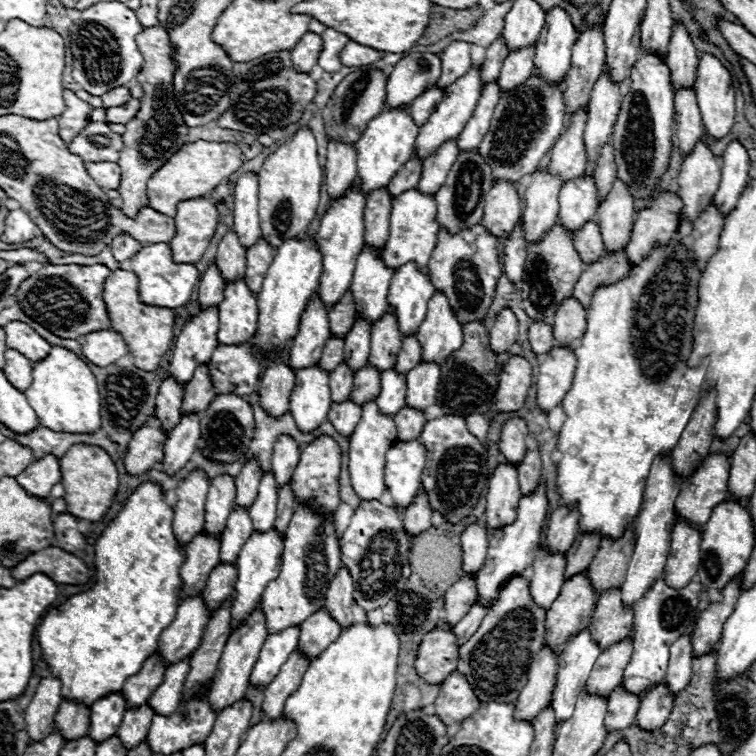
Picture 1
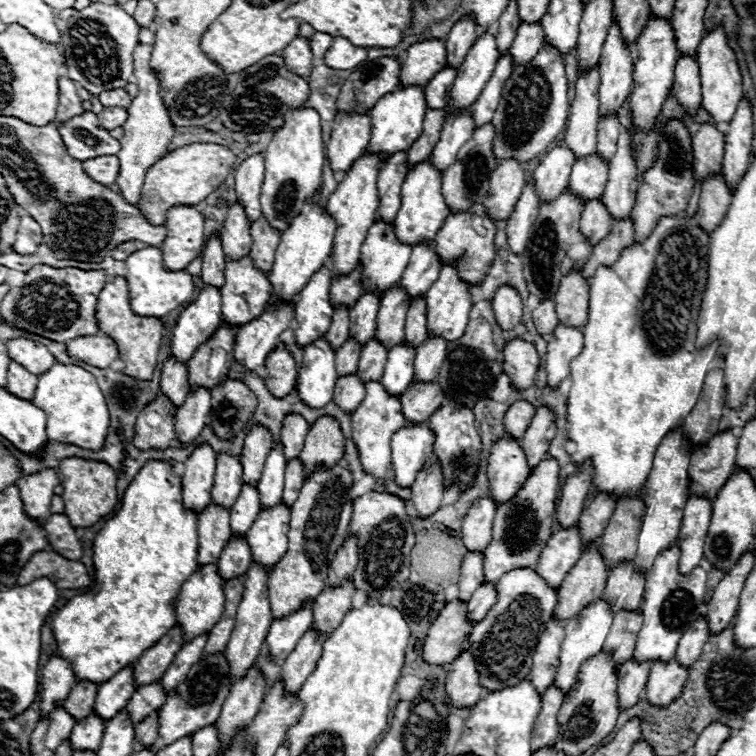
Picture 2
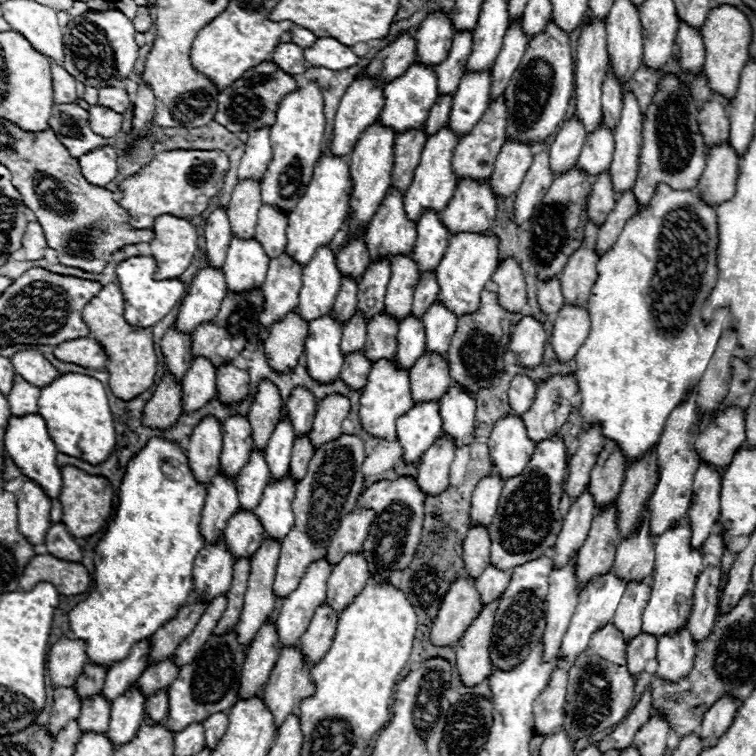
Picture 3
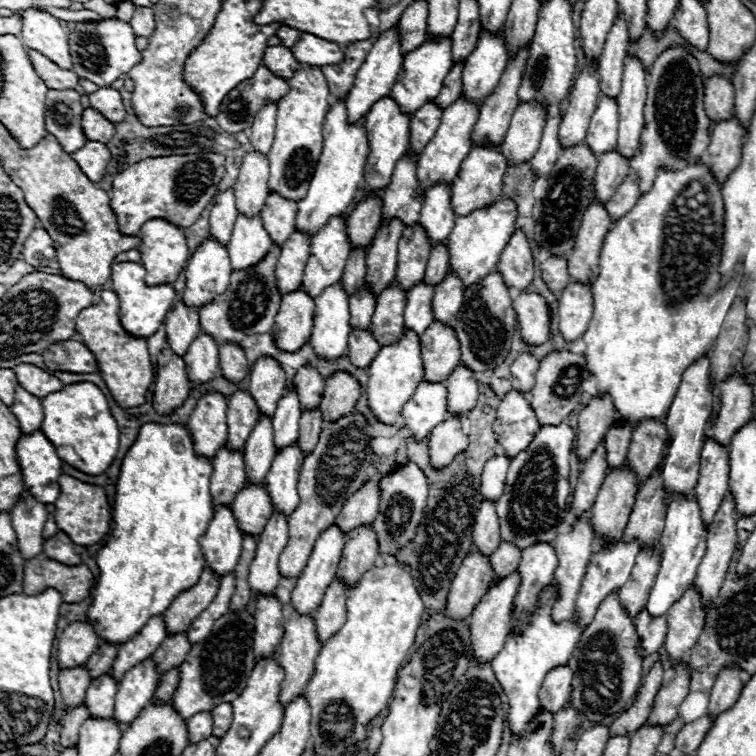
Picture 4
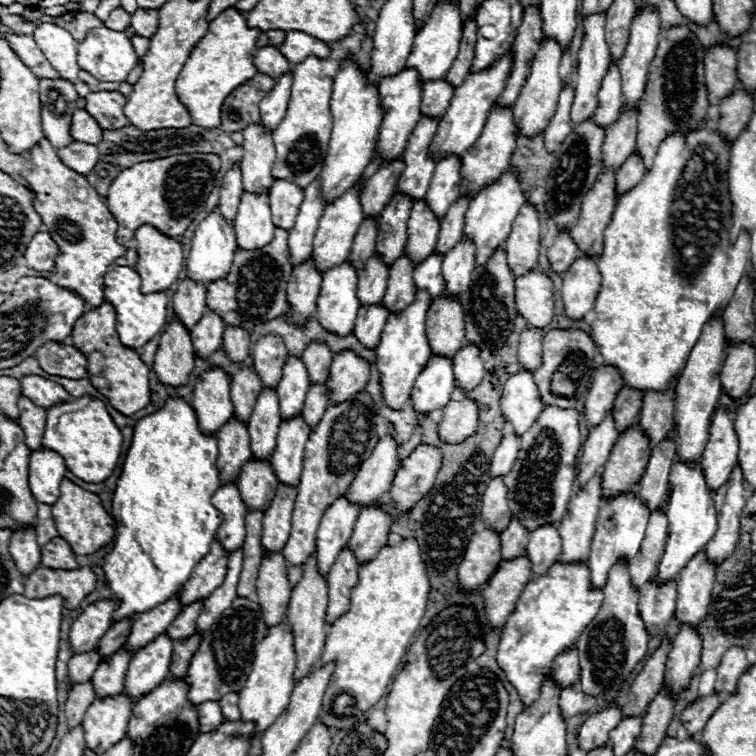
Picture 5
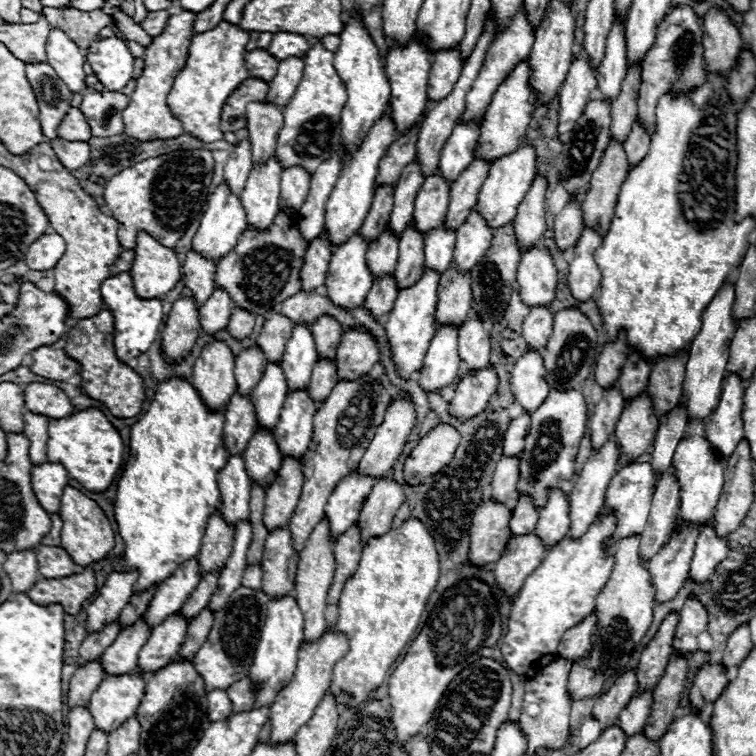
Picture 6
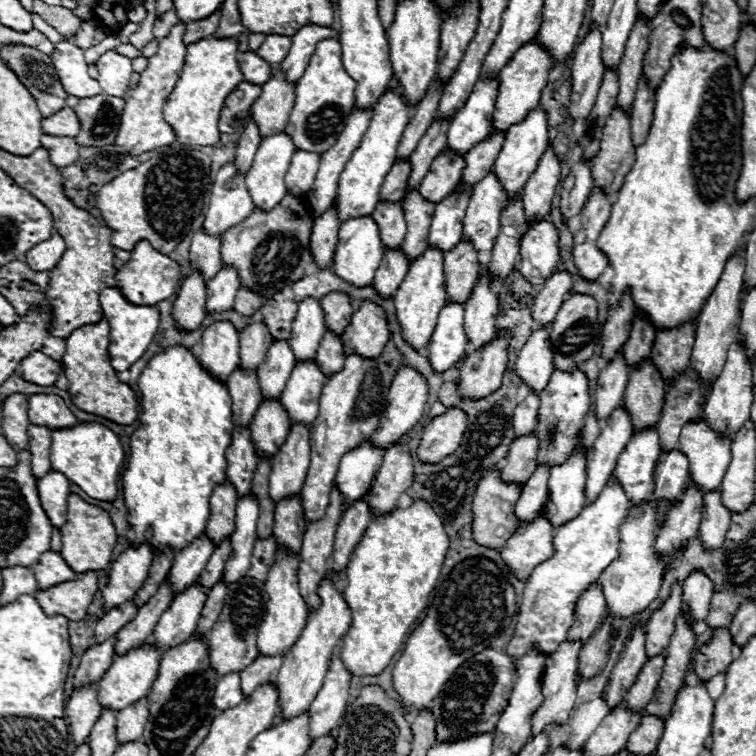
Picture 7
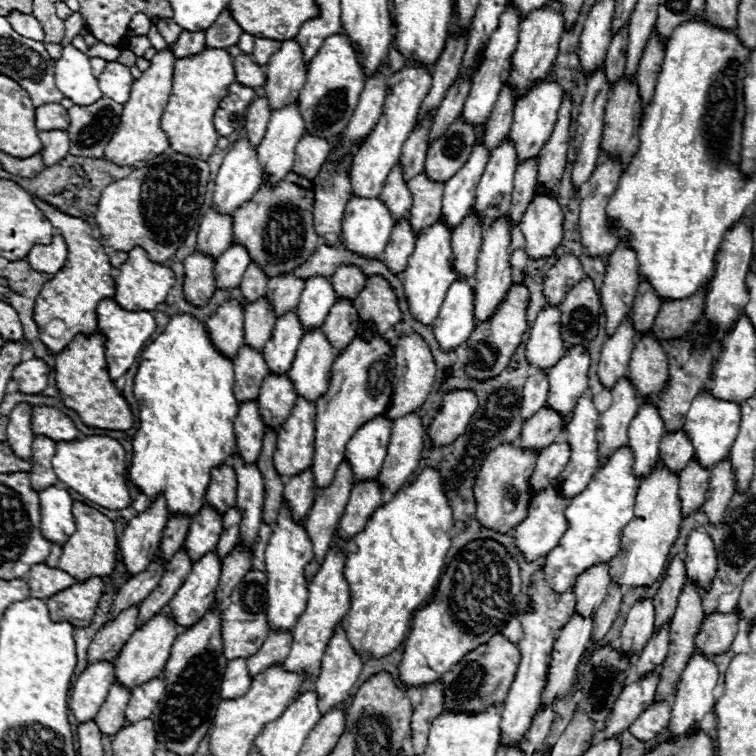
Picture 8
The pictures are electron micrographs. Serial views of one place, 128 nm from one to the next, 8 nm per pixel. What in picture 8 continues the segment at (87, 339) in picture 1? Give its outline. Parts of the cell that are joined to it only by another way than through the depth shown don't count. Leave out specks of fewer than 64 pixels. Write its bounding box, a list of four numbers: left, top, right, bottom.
[12,358,48,394]

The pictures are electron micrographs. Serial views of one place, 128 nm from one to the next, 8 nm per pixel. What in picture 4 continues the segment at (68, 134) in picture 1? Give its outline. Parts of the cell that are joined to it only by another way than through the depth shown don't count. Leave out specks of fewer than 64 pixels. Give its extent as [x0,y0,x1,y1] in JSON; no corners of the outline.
[26,48,78,90]

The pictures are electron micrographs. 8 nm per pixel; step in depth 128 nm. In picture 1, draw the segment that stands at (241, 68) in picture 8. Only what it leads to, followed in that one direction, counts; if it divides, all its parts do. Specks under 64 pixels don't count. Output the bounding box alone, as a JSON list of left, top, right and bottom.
[290,32,322,74]

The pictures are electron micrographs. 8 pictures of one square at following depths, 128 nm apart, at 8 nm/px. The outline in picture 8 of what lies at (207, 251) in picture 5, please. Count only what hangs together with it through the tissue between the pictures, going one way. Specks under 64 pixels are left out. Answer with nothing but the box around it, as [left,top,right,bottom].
[214,138,262,214]

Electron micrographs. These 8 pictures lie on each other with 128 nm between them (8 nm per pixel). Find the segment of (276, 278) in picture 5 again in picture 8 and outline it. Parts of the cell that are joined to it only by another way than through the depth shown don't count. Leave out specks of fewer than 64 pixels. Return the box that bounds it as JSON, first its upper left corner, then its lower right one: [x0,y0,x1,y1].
[232,170,320,278]

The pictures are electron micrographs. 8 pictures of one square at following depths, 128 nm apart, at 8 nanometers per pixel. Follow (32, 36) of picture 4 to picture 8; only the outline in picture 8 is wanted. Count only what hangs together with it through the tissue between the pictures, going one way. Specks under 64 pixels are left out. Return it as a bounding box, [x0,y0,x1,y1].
[56,44,102,106]

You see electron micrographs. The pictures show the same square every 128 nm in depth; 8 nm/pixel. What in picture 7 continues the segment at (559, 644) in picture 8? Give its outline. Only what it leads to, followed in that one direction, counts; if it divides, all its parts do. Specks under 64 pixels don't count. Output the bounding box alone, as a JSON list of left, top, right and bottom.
[532,642,584,736]

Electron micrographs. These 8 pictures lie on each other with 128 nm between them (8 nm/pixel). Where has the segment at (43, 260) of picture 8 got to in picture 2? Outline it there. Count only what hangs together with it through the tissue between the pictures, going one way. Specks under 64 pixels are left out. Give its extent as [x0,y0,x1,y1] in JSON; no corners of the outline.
[14,216,44,256]

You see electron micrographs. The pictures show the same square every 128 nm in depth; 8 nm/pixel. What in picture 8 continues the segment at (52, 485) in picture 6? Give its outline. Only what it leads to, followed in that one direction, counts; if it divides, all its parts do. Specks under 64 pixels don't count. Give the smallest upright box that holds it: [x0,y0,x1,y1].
[39,486,76,546]

